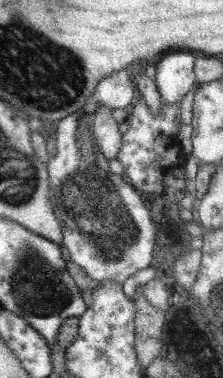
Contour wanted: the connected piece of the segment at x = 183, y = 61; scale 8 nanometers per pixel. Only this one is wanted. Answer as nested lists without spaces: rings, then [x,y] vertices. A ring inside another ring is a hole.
[[[175,52],[159,61],[155,85],[165,102],[180,104],[186,93],[194,89],[197,82],[194,71],[196,58],[197,54],[192,52]]]

